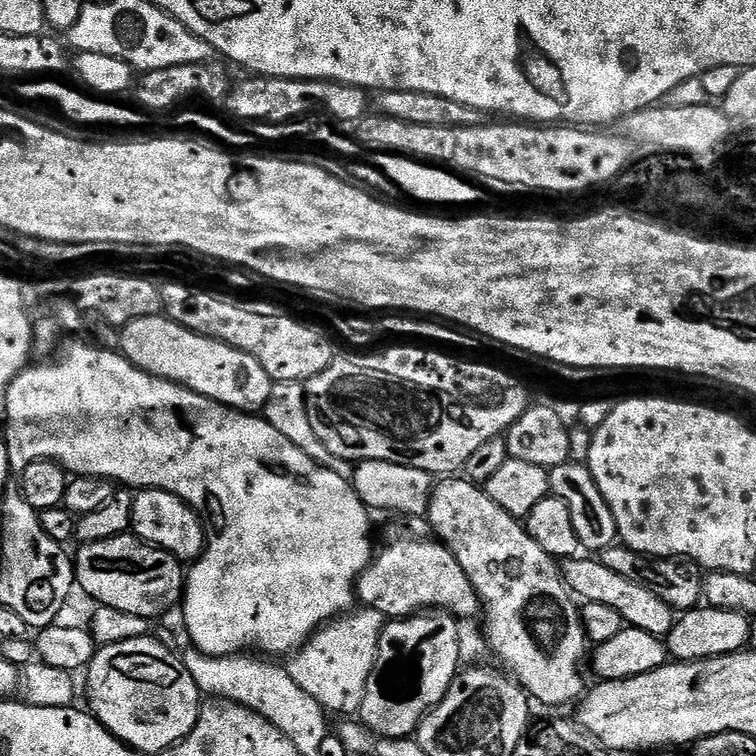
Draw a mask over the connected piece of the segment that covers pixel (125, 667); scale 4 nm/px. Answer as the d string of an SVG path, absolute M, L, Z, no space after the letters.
M147 634L101 647L86 669L88 700L92 703L92 715L106 726L108 732L114 733L138 754L163 754L167 748L172 748L180 740L185 740L190 730L194 730L202 707L200 687L196 685L194 678L190 678L190 670L186 670L183 659L179 655L175 656L162 641L151 638L152 636Z

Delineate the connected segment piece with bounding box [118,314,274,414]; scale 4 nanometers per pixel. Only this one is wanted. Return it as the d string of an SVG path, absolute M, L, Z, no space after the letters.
M167 315L138 318L119 329L118 336L119 351L135 368L141 368L151 376L181 384L214 402L225 404L227 408L256 414L266 406L266 398L270 398L274 382L264 367L250 358L250 354L192 332L168 319Z

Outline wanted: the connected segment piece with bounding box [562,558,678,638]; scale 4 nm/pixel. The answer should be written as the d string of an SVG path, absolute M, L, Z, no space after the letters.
M573 558L565 560L562 564L562 571L564 583L571 595L573 592L574 595L581 596L581 601L590 604L598 602L601 606L610 606L611 609L618 610L618 614L622 614L627 627L641 628L650 634L664 638L667 637L669 630L676 625L678 619L677 613L666 602L662 602L662 598L658 598L658 594L650 594L650 590L646 590L644 584L629 582L626 578L622 578L622 574L614 574L614 570L607 568L599 558Z

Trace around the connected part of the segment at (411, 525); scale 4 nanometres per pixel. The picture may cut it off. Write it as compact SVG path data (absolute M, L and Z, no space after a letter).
M396 518L391 522L384 532L384 545L379 545L372 563L356 582L359 603L381 618L414 616L421 610L439 610L461 621L479 617L480 596L454 554L436 539L427 519Z

